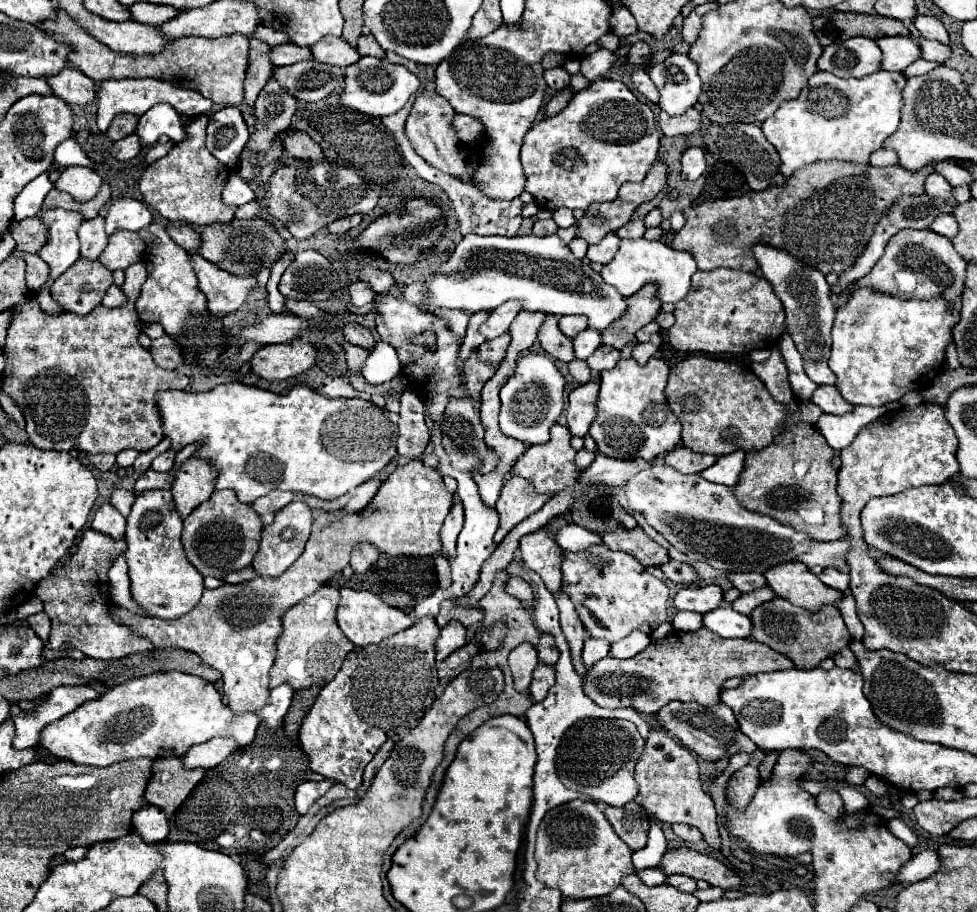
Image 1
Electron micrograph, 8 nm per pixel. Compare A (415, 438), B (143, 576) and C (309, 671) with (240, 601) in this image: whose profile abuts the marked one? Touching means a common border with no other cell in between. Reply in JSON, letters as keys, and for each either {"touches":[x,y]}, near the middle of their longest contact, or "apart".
{"A":{"touches":[424,463]},"B":{"touches":[182,615]},"C":{"touches":[281,630]}}

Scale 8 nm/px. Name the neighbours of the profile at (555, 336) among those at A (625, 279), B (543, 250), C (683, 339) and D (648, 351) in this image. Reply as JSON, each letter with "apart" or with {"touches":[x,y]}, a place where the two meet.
{"A":"apart","B":{"touches":[553,314]},"C":"apart","D":"apart"}

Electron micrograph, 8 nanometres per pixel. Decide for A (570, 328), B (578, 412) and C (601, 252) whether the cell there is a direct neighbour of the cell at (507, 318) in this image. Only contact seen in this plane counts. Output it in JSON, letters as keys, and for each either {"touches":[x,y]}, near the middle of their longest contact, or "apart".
{"A":"apart","B":"apart","C":"apart"}

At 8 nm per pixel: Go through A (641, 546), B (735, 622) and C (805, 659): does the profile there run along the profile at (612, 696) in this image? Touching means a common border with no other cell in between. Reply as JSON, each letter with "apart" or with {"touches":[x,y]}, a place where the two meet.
{"A":"apart","B":{"touches":[725,636]},"C":{"touches":[775,650]}}

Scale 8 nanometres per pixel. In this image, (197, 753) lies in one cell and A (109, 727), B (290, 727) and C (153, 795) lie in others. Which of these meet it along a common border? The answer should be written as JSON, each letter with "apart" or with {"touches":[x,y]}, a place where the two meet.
{"A":{"touches":[209,740]},"B":{"touches":[221,762]},"C":{"touches":[189,768]}}

